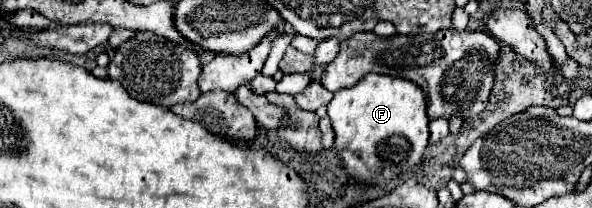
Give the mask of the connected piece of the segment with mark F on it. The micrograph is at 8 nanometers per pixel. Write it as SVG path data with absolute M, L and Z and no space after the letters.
M368 74L352 88L342 88L334 94L328 104L328 116L334 128L334 148L338 152L338 160L344 166L346 174L358 182L368 186L380 186L408 172L416 164L422 162L424 150L430 140L428 118L426 118L426 98L424 92L404 78L384 76L384 74Z

